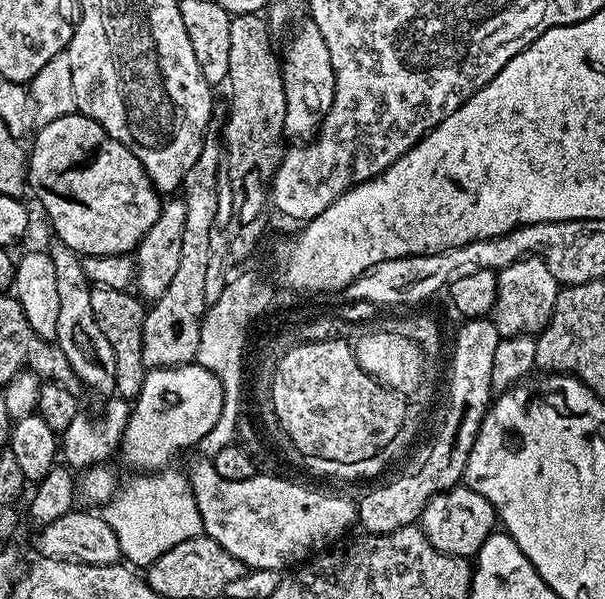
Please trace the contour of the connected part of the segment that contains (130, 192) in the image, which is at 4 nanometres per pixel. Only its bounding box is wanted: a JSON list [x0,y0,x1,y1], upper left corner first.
[27,114,162,256]

